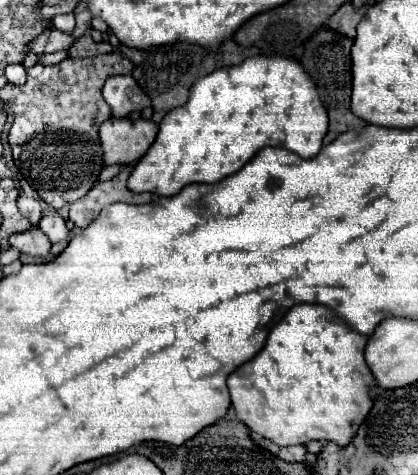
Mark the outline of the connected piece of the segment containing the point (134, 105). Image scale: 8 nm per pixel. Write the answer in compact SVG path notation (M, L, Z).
M112 76L112 78L108 78L102 94L104 94L104 100L108 102L108 106L112 108L114 118L128 118L134 110L150 107L150 98L138 88L138 84L134 82L132 76Z

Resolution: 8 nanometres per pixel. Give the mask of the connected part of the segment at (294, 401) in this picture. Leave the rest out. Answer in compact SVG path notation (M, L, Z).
M300 304L292 308L268 332L264 348L228 376L238 420L278 446L306 444L310 440L346 446L376 396L376 382L364 360L366 342L366 336L336 322L324 306Z

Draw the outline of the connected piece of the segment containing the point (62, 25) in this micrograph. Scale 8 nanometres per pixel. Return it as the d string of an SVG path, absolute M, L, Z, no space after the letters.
M73 12L61 14L52 19L53 27L66 33L72 33L75 28L75 15Z

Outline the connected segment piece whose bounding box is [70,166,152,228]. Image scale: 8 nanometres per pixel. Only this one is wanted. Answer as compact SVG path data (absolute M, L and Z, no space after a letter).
M124 166L118 176L108 182L96 182L90 192L70 204L70 220L78 228L86 228L100 214L100 210L112 202L130 202L130 204L148 204L152 200L150 192L134 194L126 188L126 180L132 172L132 166Z

